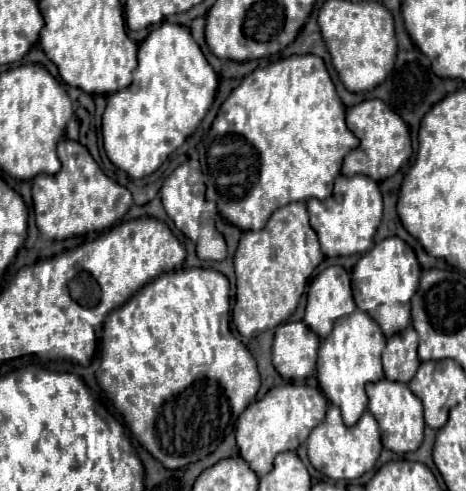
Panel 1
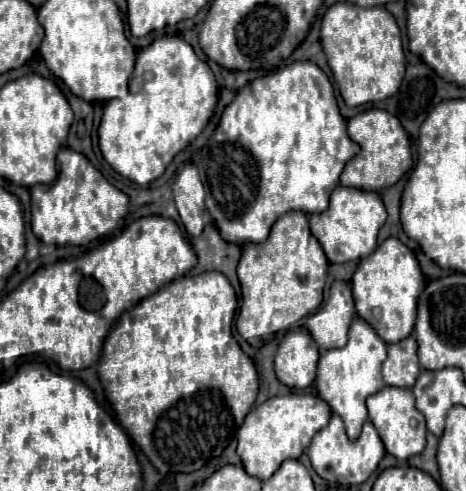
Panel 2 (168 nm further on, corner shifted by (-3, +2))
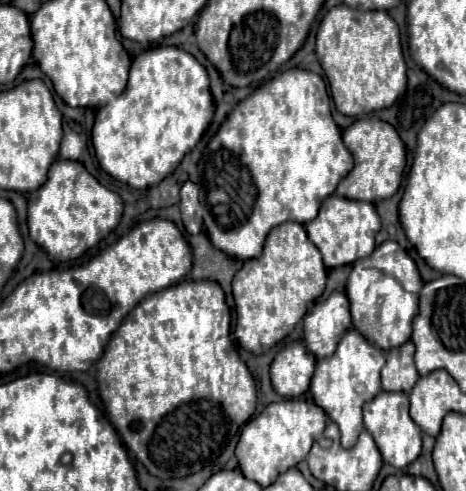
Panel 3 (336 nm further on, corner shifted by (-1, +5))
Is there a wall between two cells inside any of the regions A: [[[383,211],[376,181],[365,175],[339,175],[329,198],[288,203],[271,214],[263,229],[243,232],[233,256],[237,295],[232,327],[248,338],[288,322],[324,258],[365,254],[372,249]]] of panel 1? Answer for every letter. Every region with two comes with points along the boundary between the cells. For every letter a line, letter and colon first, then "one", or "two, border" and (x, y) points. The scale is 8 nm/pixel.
A: two, border (306, 203), (309, 224), (316, 235), (319, 248), (324, 257)

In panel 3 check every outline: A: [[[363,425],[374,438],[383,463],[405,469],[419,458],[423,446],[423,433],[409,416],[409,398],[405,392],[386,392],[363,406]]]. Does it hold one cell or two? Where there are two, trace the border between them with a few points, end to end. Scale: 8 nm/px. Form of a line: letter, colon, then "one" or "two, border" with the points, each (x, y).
A: one

